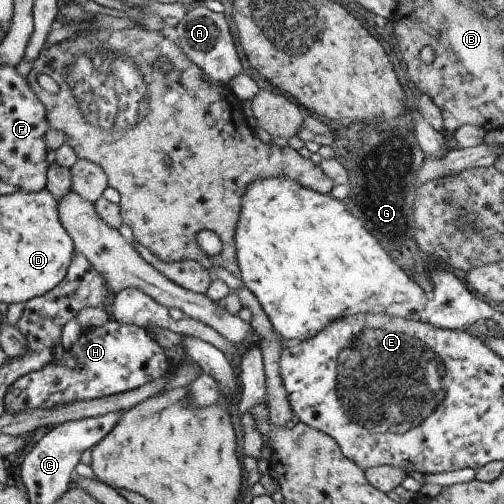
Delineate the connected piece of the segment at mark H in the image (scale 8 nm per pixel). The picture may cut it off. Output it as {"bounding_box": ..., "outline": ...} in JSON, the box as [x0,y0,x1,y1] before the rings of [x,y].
{"bounding_box":[3,320,167,412],"outline":[[[108,320],[93,330],[81,333],[59,360],[15,380],[3,398],[4,412],[21,412],[27,408],[53,408],[73,400],[89,400],[135,390],[151,380],[165,378],[167,358],[152,336],[135,325]]]}

